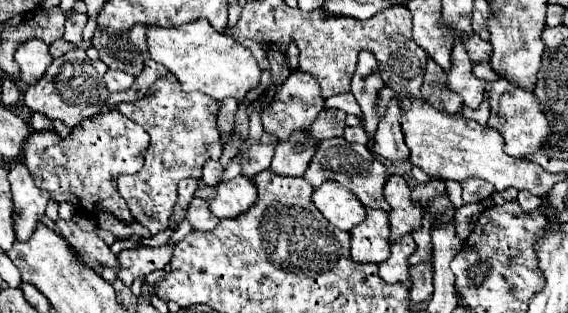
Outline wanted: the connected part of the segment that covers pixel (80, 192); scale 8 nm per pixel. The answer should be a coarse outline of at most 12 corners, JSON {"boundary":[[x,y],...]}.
{"boundary":[[119,111],[65,139],[31,131],[37,187],[79,213],[133,221],[117,191],[149,147]]}

